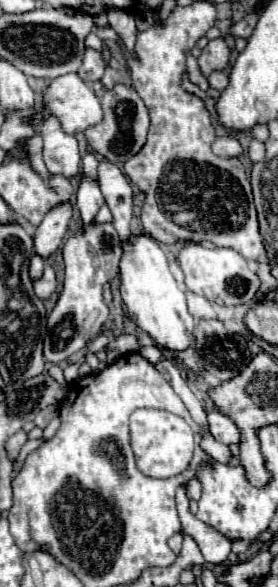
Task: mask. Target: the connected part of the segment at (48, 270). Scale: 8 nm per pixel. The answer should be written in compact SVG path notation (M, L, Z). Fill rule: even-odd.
M45 263L45 271L43 271L43 277L41 279L35 279L33 281L33 289L35 289L35 295L39 299L47 299L53 291L55 291L55 285L57 285L57 279L55 279L55 271L49 263Z

